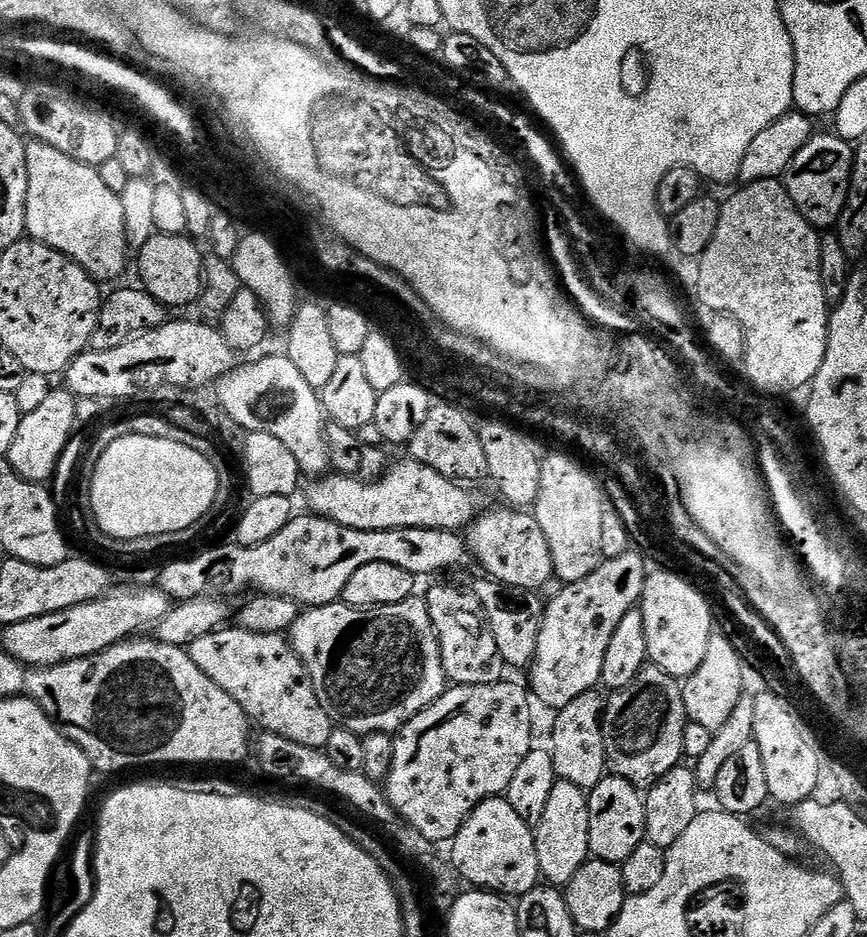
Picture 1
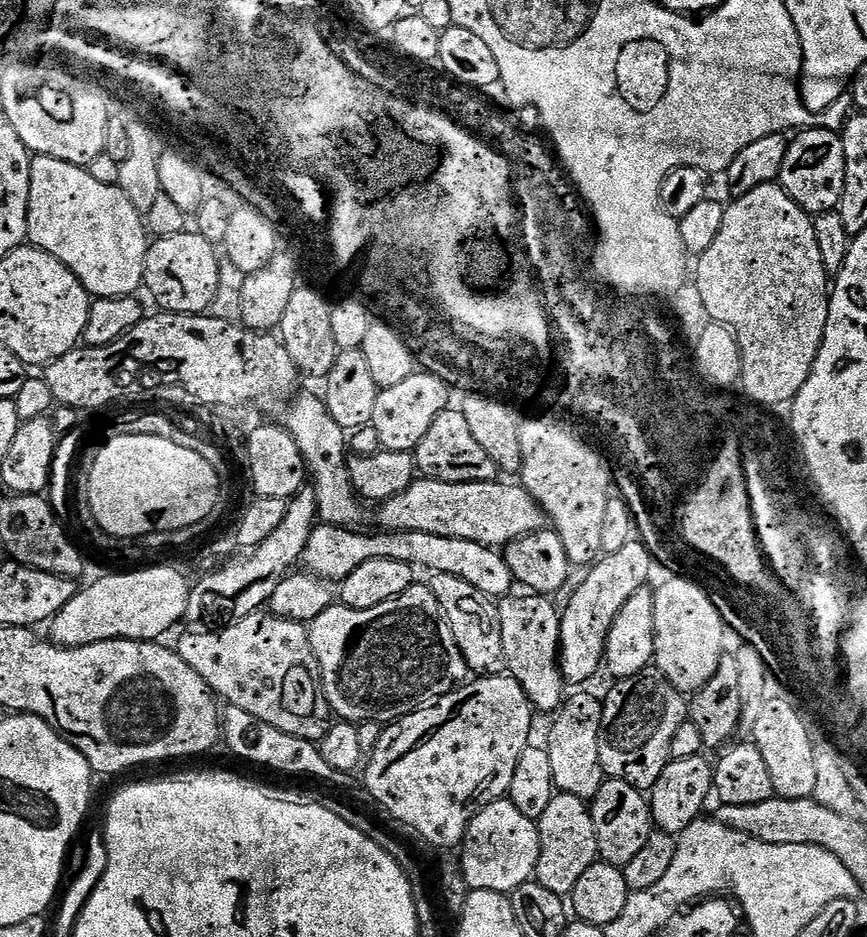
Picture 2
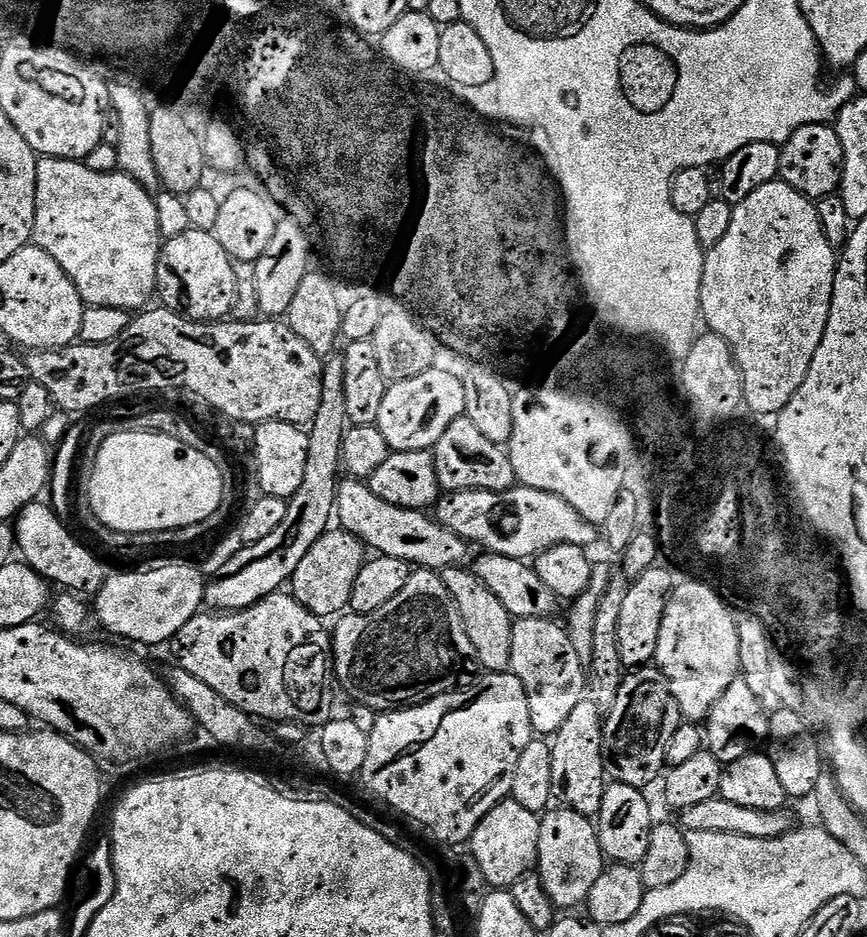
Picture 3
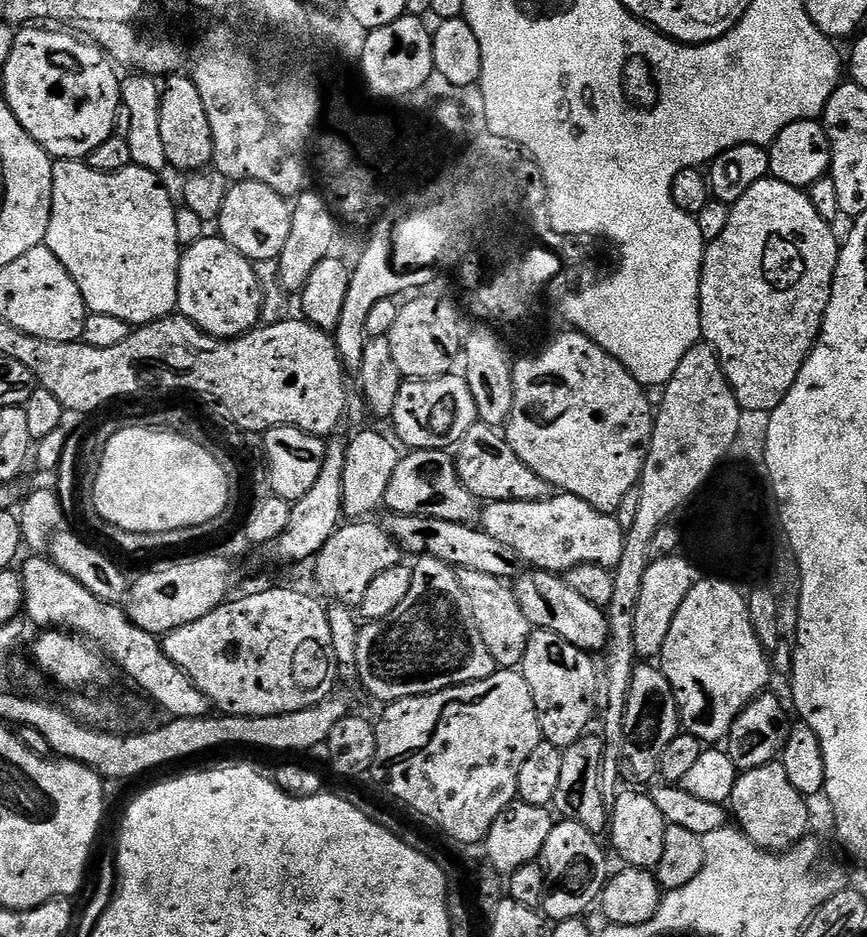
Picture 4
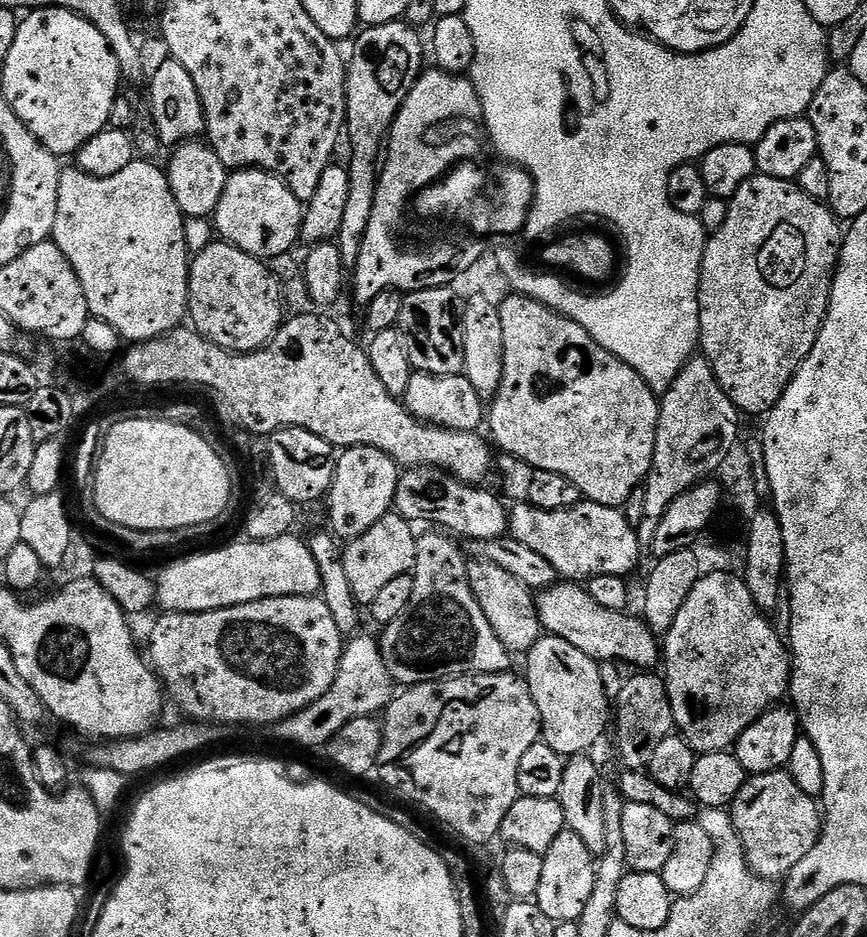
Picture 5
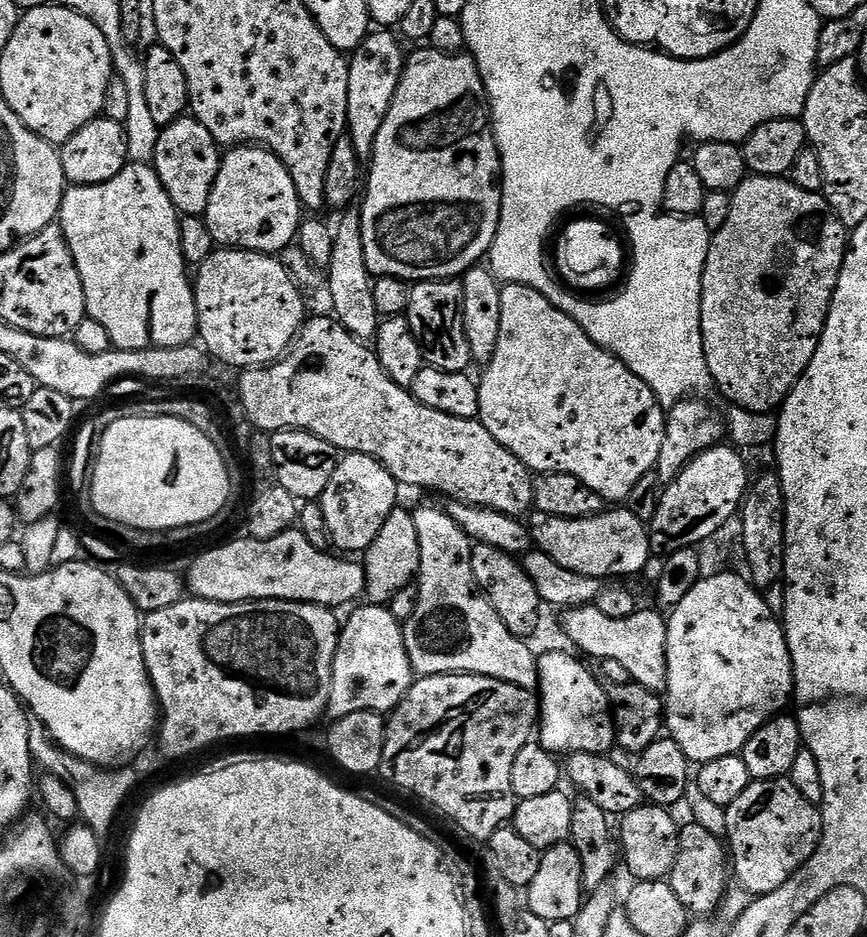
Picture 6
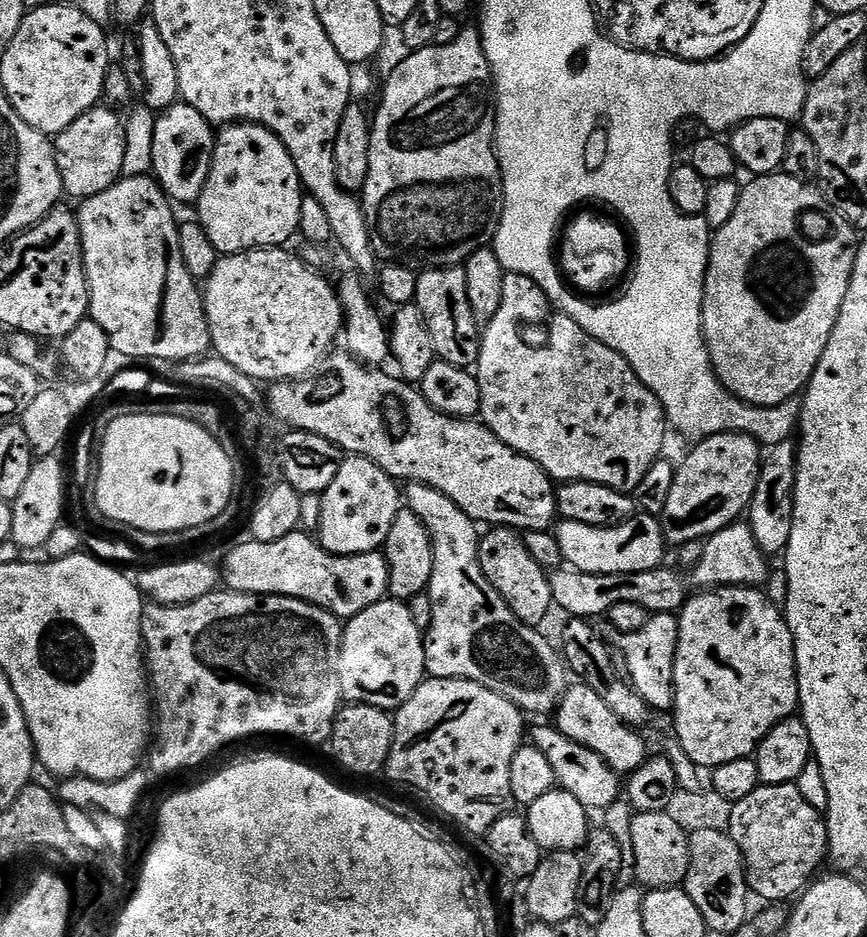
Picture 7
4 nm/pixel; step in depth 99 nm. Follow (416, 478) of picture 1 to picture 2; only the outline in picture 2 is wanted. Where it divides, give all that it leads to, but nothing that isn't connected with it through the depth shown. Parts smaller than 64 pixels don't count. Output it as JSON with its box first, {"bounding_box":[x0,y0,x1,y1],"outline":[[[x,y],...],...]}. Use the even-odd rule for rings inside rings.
{"bounding_box":[379,478,546,546],"outline":[[[417,478],[412,485],[403,488],[396,496],[390,497],[379,505],[381,529],[398,532],[421,532],[422,534],[438,534],[442,538],[466,538],[470,542],[489,546],[507,546],[512,541],[539,532],[545,527],[546,517],[541,508],[528,491],[519,483],[500,484],[447,484],[441,480]]]}

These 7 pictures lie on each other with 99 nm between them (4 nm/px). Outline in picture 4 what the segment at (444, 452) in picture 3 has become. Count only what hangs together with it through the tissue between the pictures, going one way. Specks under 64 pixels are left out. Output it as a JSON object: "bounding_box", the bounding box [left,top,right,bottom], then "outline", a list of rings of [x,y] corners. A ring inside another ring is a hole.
{"bounding_box":[454,422,553,502],"outline":[[[477,422],[470,426],[470,430],[466,430],[466,434],[462,434],[454,446],[454,459],[462,486],[466,486],[466,490],[470,490],[477,501],[538,502],[553,495],[552,485],[538,478],[538,474],[534,474],[534,470],[530,470],[530,466],[526,466],[518,454],[514,454],[507,439],[489,424]]]}

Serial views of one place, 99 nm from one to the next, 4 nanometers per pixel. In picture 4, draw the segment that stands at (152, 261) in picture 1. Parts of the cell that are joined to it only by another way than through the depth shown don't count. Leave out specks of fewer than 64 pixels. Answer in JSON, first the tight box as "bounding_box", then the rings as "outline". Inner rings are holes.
{"bounding_box":[176,234,264,340],"outline":[[[206,234],[198,242],[187,245],[180,253],[178,266],[176,306],[179,315],[221,340],[230,340],[252,331],[261,323],[260,307],[264,301],[252,263],[216,234]]]}

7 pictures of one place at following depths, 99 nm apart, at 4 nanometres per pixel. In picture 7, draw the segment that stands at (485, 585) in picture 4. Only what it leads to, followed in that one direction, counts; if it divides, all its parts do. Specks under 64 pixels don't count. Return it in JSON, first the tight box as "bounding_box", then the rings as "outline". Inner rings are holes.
{"bounding_box":[480,526,553,626],"outline":[[[492,526],[480,538],[480,565],[482,574],[502,594],[506,606],[522,623],[533,626],[543,625],[548,611],[553,611],[552,582],[549,573],[538,562],[534,562],[534,554],[526,550],[523,535],[514,528]]]}

